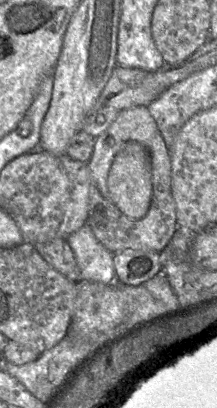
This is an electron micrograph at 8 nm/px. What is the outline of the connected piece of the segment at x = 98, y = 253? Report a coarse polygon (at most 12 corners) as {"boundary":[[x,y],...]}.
{"boundary":[[87,221],[66,241],[80,280],[114,282],[114,254]]}

